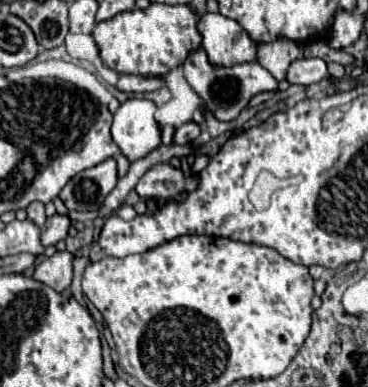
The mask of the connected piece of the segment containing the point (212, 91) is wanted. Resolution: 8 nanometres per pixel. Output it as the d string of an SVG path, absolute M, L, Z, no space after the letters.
M204 50L192 52L186 58L186 64L182 64L182 68L184 68L186 82L204 100L204 108L208 112L212 112L212 116L220 122L236 120L256 94L276 92L276 88L278 88L278 82L272 78L272 74L258 62L246 62L246 64L236 64L232 68L222 68L222 66L212 64Z

